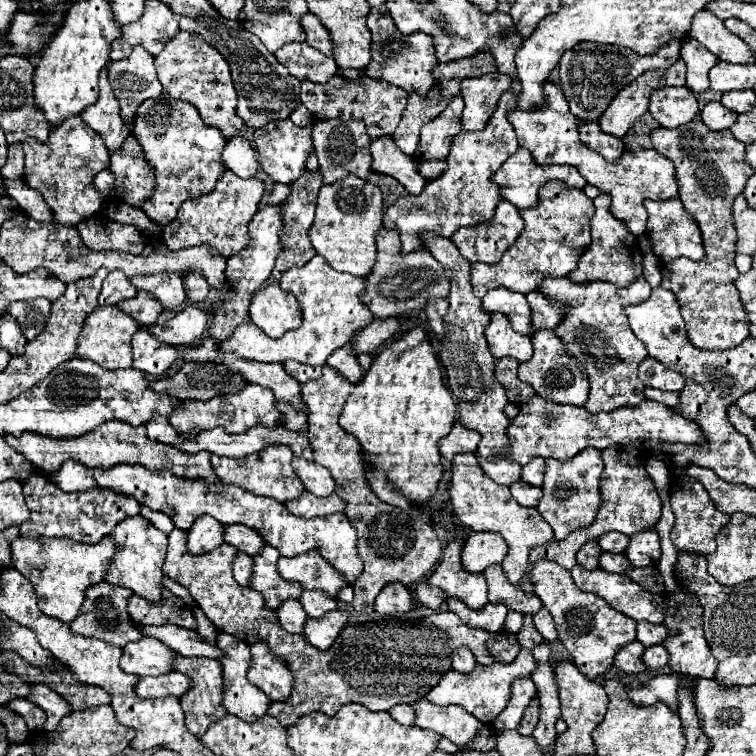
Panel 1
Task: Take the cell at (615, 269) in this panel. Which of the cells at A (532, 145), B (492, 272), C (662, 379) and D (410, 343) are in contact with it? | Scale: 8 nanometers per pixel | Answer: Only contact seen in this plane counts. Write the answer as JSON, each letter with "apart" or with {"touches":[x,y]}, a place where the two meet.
{"A":{"touches":[615,216]},"B":{"touches":[591,238]},"C":"apart","D":"apart"}

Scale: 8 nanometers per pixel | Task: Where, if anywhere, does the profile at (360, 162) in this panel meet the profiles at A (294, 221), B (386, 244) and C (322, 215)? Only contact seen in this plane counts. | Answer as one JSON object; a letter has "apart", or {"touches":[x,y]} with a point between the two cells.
{"A":{"touches":[321,177]},"B":"apart","C":{"touches":[347,176]}}

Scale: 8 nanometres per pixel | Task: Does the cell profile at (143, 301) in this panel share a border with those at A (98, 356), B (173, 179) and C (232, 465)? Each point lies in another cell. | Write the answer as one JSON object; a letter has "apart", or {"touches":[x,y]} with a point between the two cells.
{"A":{"touches":[128,314]},"B":"apart","C":"apart"}

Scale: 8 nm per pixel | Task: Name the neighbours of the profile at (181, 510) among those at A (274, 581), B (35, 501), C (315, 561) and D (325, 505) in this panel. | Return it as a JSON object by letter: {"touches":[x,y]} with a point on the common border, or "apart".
{"A":{"touches":[275,548]},"B":{"touches":[91,488]},"C":{"touches":[323,558]},"D":{"touches":[312,516]}}

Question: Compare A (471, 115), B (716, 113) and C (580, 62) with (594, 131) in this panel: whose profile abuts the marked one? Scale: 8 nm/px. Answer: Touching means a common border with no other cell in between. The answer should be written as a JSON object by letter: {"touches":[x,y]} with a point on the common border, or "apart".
{"A":"apart","B":"apart","C":{"touches":[589,121]}}

